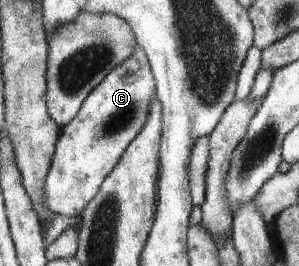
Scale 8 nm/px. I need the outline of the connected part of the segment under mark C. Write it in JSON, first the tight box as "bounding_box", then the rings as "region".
{"bounding_box":[44,46,155,218],"region":[[[137,46],[131,57],[111,70],[89,92],[76,118],[60,128],[44,187],[45,205],[53,214],[70,218],[81,214],[120,160],[126,146],[144,126],[154,95],[155,80],[148,59]]]}

